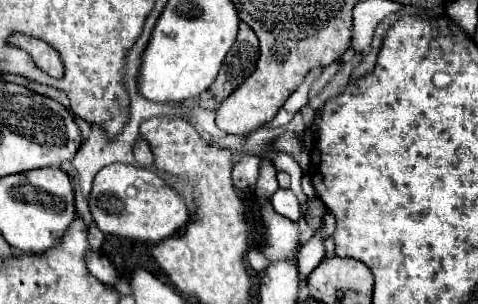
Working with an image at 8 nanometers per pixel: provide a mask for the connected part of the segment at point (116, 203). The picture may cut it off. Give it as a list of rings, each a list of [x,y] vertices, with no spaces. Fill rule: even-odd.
[[[111,164],[97,172],[89,194],[89,212],[103,234],[155,244],[175,234],[189,218],[177,190],[169,188],[153,170],[129,164]]]

